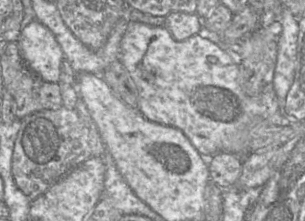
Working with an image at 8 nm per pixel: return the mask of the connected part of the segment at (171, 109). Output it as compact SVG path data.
M129 21L120 44L120 60L136 85L143 116L180 129L205 158L219 152L243 154L243 128L252 120L281 112L273 85L258 96L247 96L239 82L239 59L198 34L176 41L164 26Z

